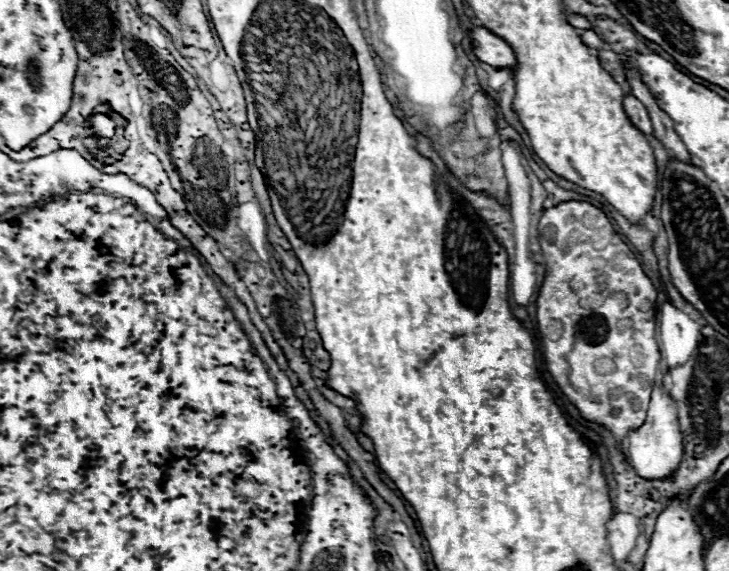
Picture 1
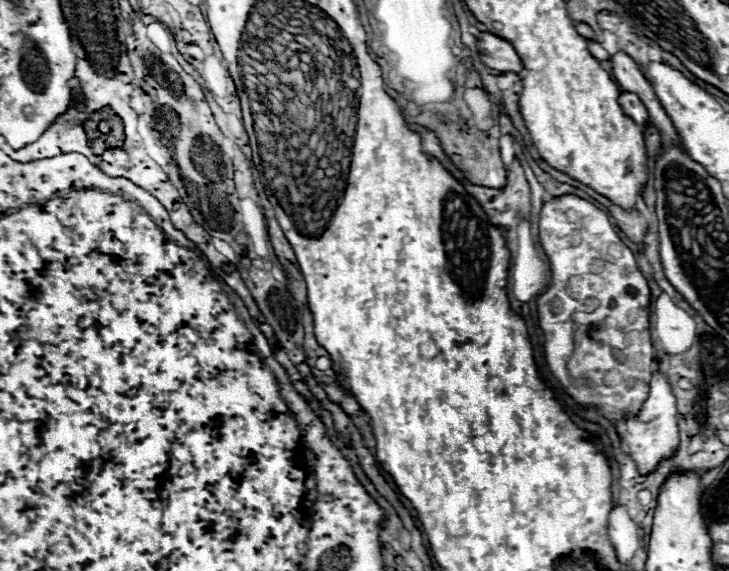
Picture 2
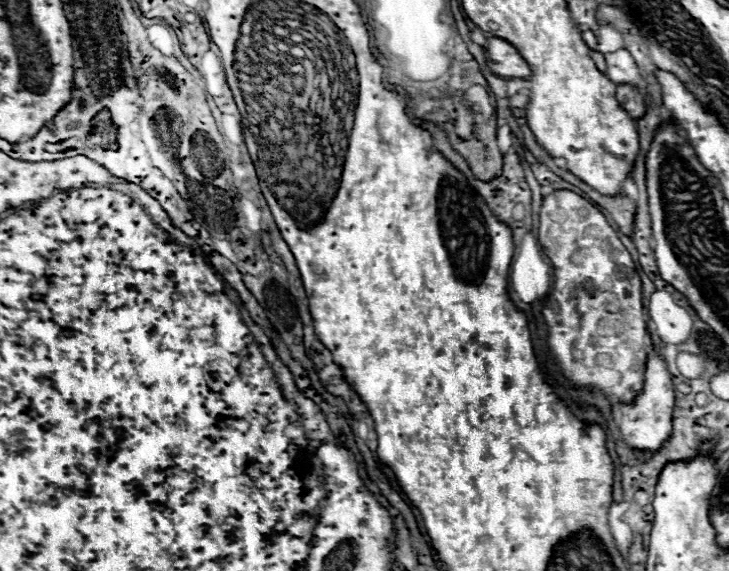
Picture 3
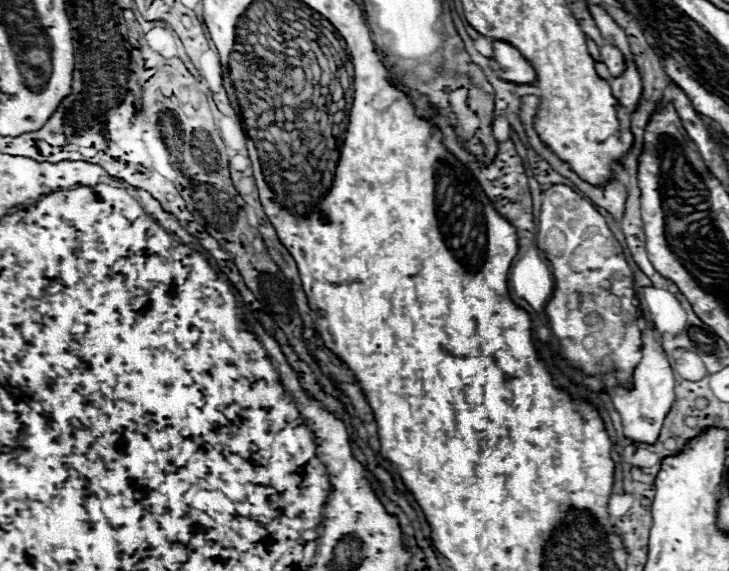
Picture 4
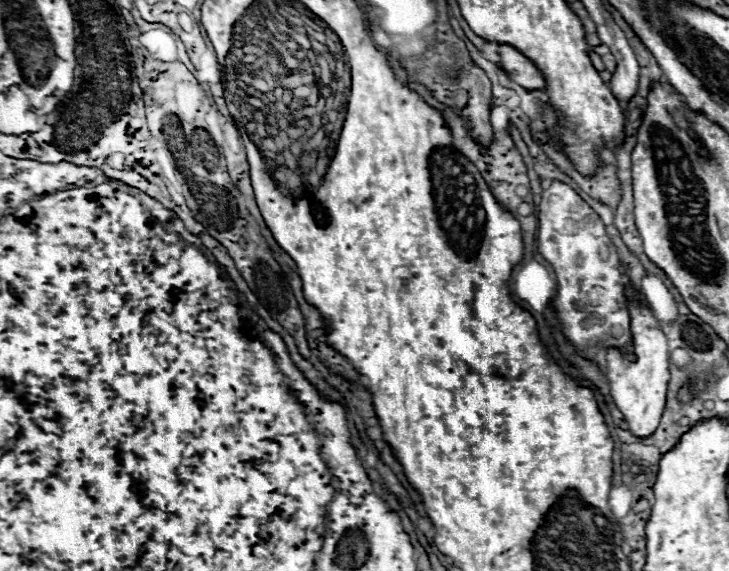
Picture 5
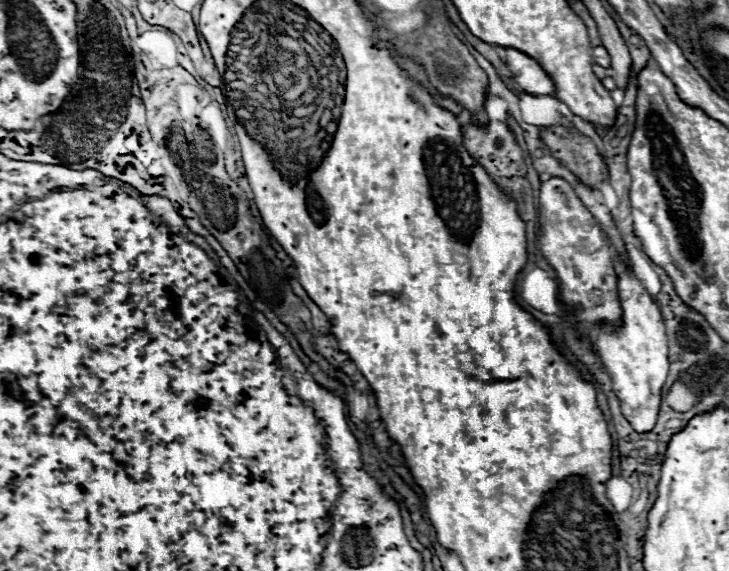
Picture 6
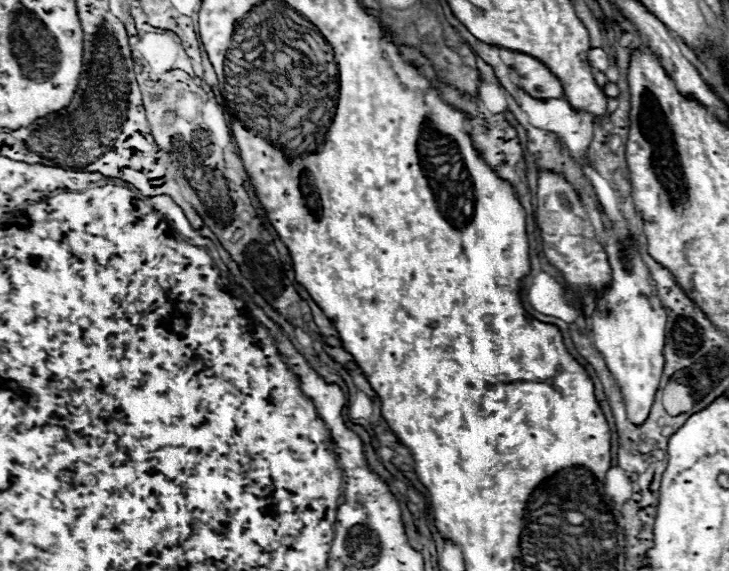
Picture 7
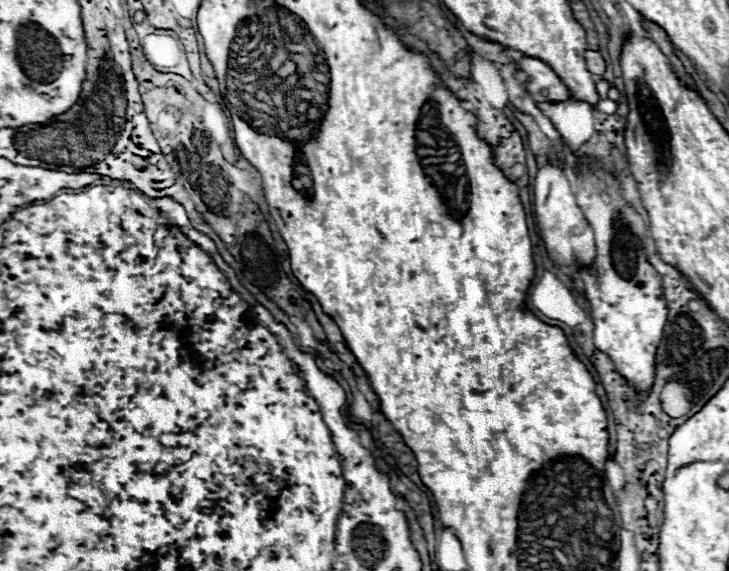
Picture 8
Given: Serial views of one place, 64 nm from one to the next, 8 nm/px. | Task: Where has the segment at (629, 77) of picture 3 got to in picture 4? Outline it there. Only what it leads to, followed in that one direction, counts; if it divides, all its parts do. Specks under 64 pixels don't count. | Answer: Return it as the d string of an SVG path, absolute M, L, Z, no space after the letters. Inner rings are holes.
M602 48L600 56L602 56L602 62L608 66L608 72L610 72L612 78L624 74L626 60L624 60L624 54L618 48Z

